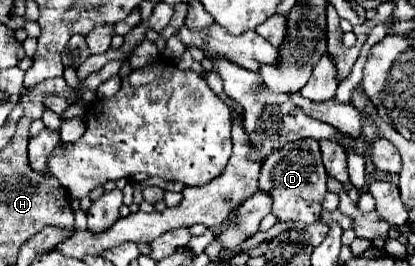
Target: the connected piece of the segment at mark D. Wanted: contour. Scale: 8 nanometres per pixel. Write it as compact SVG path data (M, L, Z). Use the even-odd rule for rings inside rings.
M309 138L309 140L285 144L281 150L273 152L265 160L259 176L259 190L265 190L273 196L273 214L281 222L299 220L313 224L319 220L321 214L321 200L327 192L325 182L327 182L327 172L323 170L319 142Z

